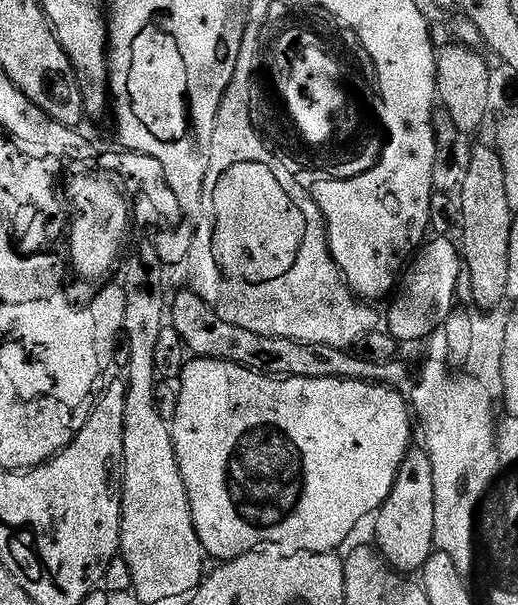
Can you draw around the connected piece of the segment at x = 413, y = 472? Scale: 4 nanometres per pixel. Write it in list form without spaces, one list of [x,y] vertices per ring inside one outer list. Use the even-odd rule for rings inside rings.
[[[411,448],[406,451],[404,460],[396,472],[396,480],[392,484],[392,492],[384,500],[384,504],[376,512],[374,522],[374,538],[376,549],[393,569],[403,575],[410,576],[410,573],[421,571],[422,566],[428,560],[428,556],[433,554],[436,547],[434,545],[434,525],[436,524],[436,488],[432,480],[432,464],[430,456],[422,448]]]

